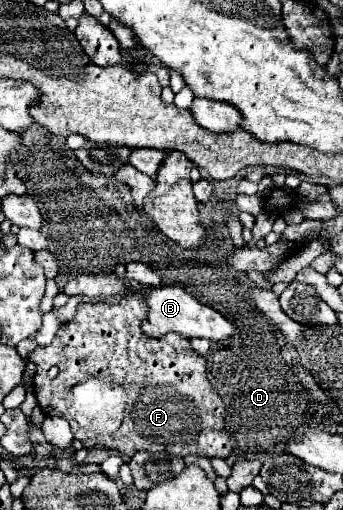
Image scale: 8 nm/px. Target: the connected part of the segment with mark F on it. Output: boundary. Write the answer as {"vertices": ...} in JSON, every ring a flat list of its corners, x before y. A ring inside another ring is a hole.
{"vertices":[[129,292,115,304,107,304,105,300,79,304,73,320,61,324,53,342,49,346,37,346,29,354,29,360,37,364,33,390,43,414,63,416,71,424,73,436,85,448,105,446,115,448,125,456,147,450,153,454,167,452,179,456,197,454,227,458,231,454,231,442,225,434,225,406,207,378,205,358,199,356,183,336,165,334,161,338,151,338,143,334,141,322,145,320,145,314,147,302,141,292],[51,366,59,368,55,378,47,376]]}

